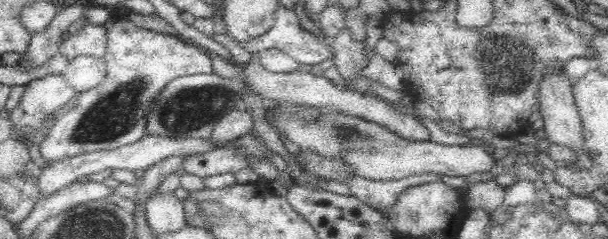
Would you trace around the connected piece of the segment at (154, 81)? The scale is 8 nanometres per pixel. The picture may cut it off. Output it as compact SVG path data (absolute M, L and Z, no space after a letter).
M122 19L108 29L108 42L103 59L107 66L106 76L96 88L80 92L76 95L74 103L76 106L58 117L49 131L42 134L39 139L39 149L42 158L46 161L64 160L70 156L78 156L86 152L98 150L114 150L118 146L132 144L140 140L146 134L145 114L149 113L154 106L156 96L164 90L168 82L172 82L179 76L190 76L196 73L214 73L212 60L196 44L184 42L177 36L156 33L152 30L138 28L128 19Z

